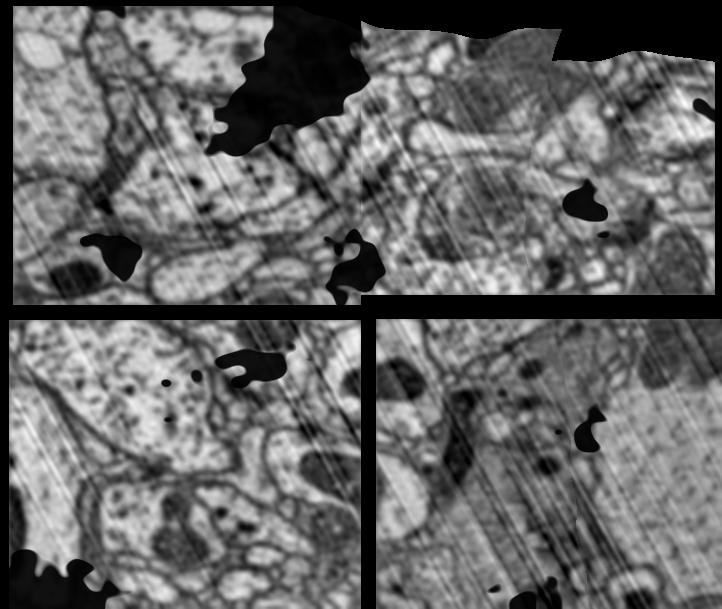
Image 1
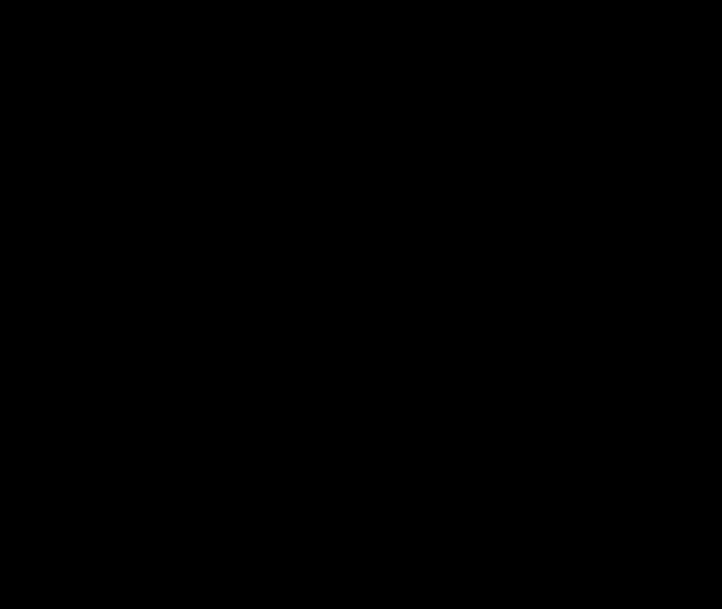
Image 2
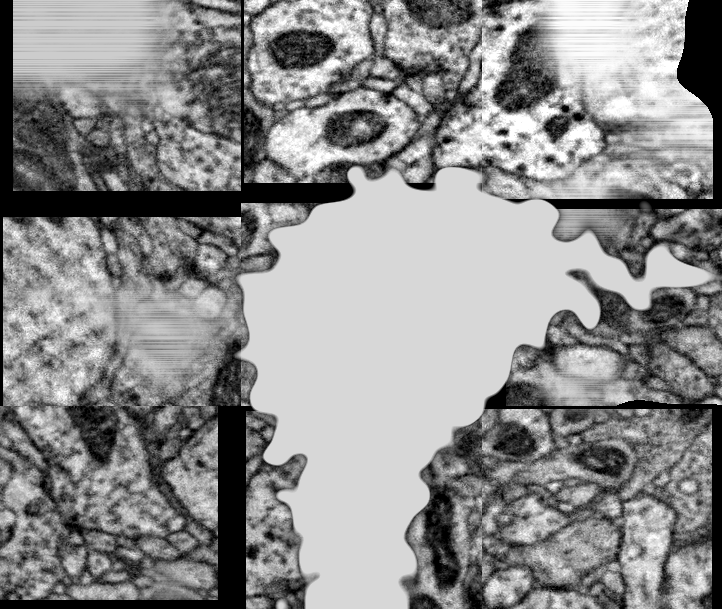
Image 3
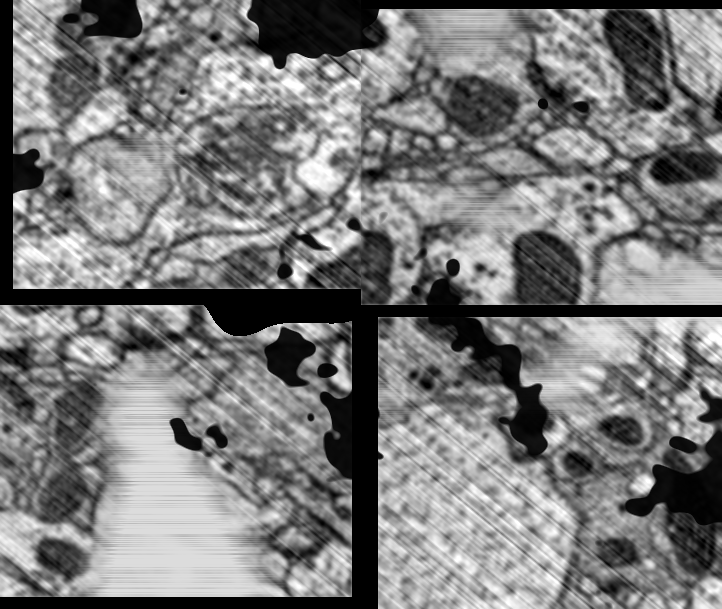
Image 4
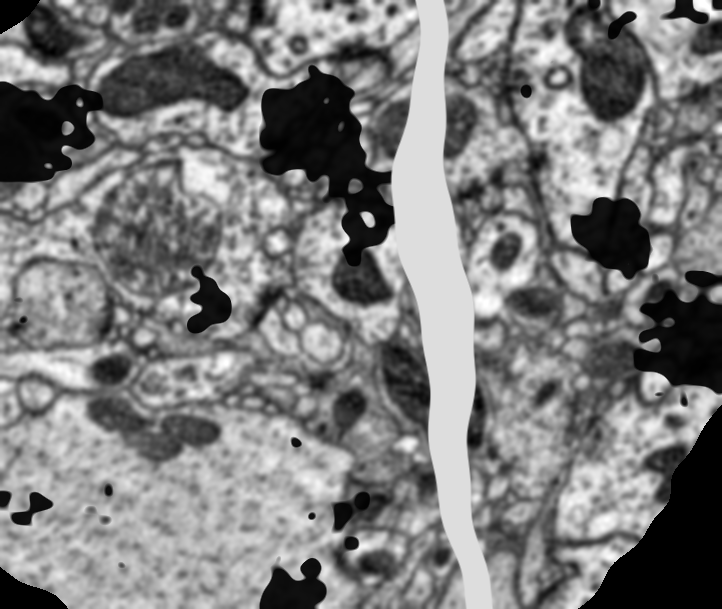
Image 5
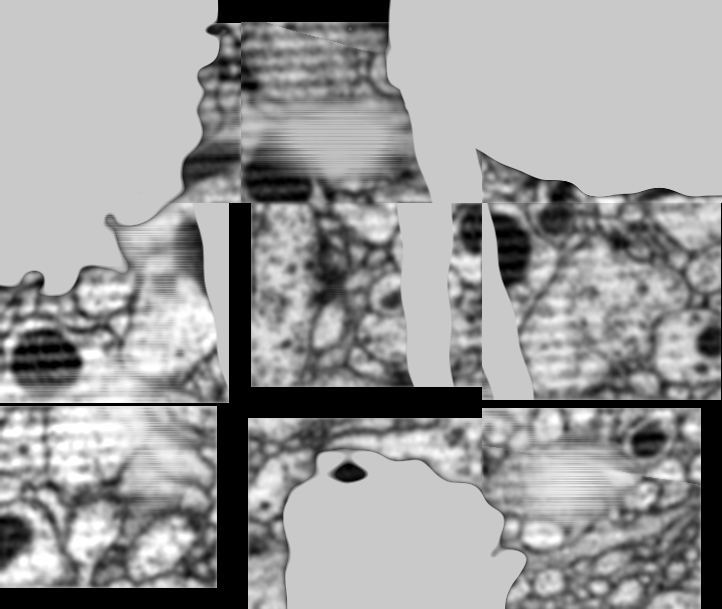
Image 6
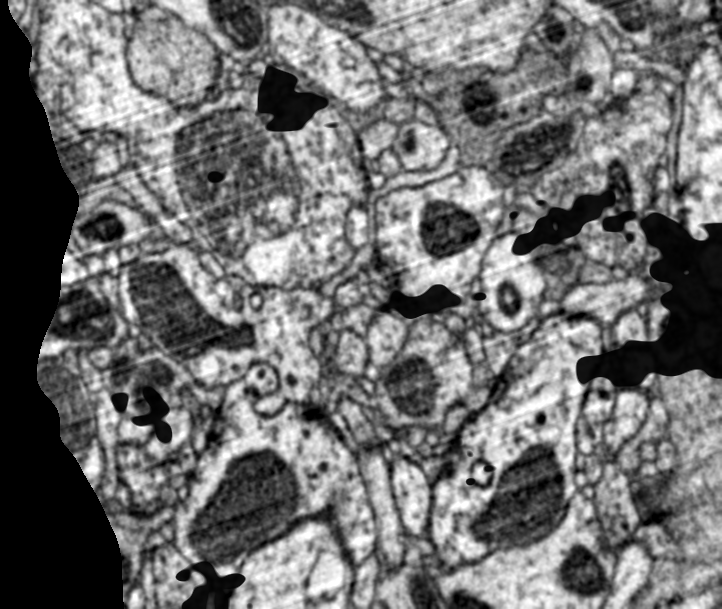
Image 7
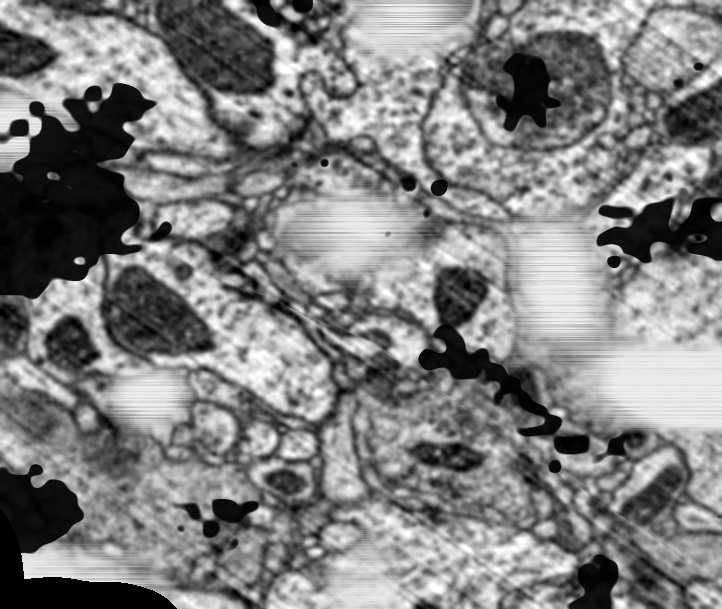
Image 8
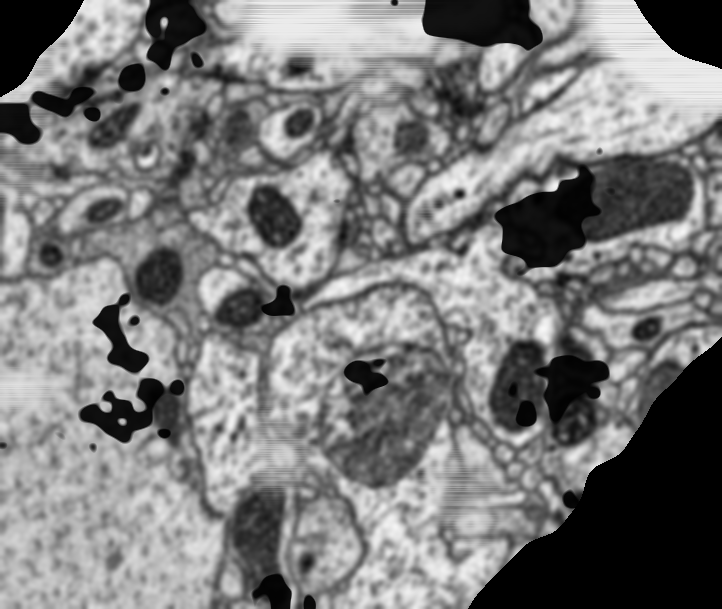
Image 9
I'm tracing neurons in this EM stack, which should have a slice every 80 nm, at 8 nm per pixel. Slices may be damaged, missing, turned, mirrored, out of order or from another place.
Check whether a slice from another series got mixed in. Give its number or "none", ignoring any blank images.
6

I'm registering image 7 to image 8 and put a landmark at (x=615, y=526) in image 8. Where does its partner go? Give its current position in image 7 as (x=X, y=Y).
(x=665, y=8)

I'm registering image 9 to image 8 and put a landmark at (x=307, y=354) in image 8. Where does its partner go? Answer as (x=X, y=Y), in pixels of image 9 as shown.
(x=296, y=78)

